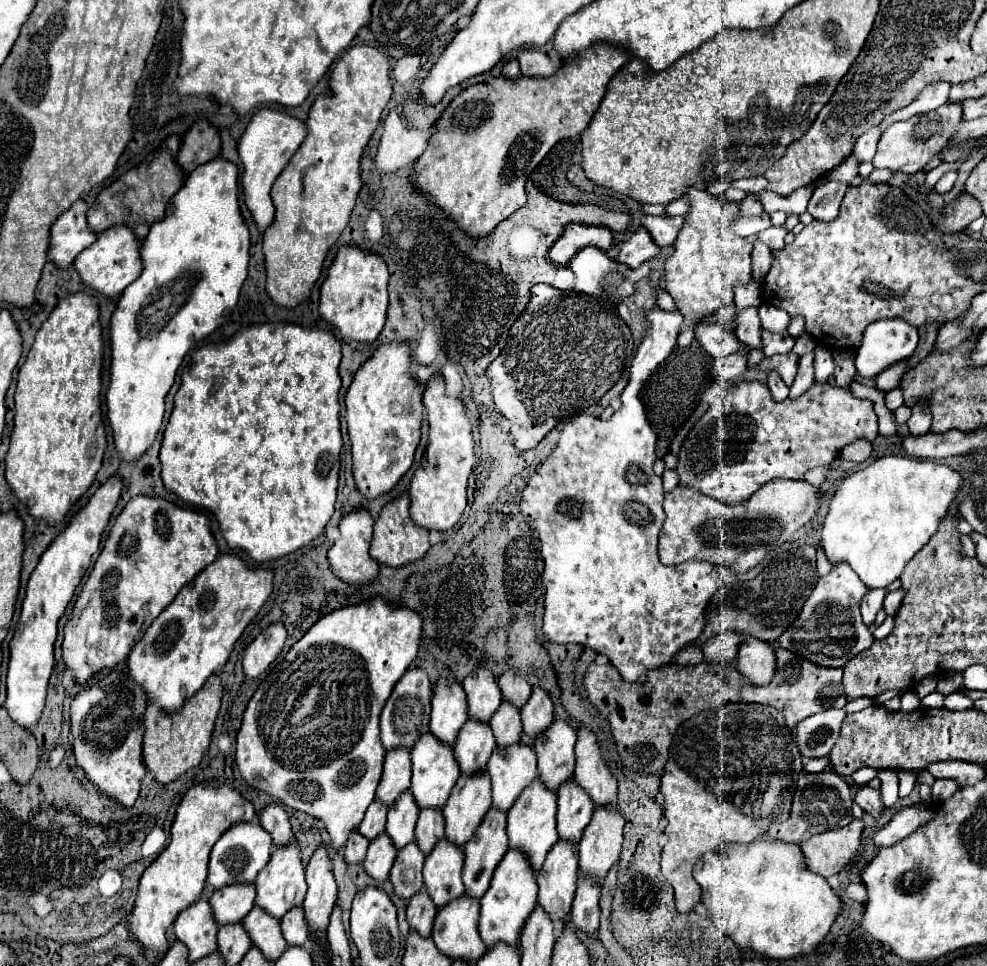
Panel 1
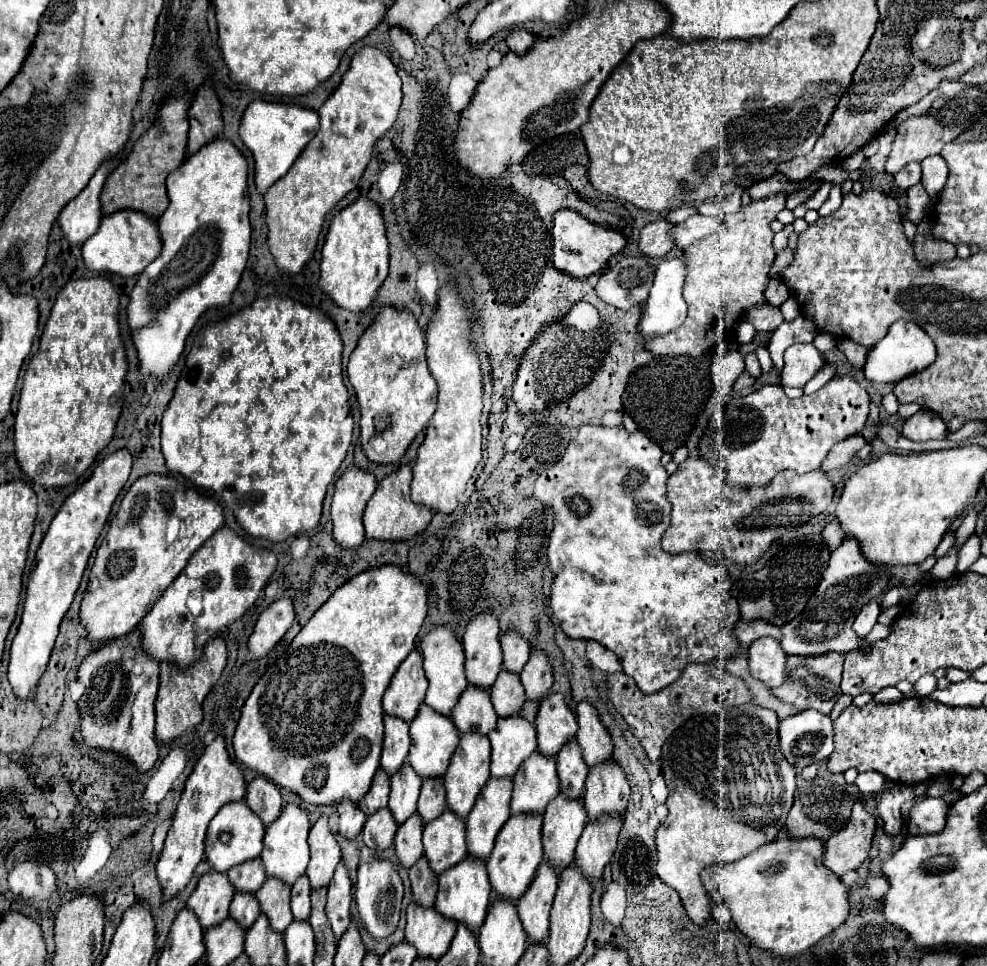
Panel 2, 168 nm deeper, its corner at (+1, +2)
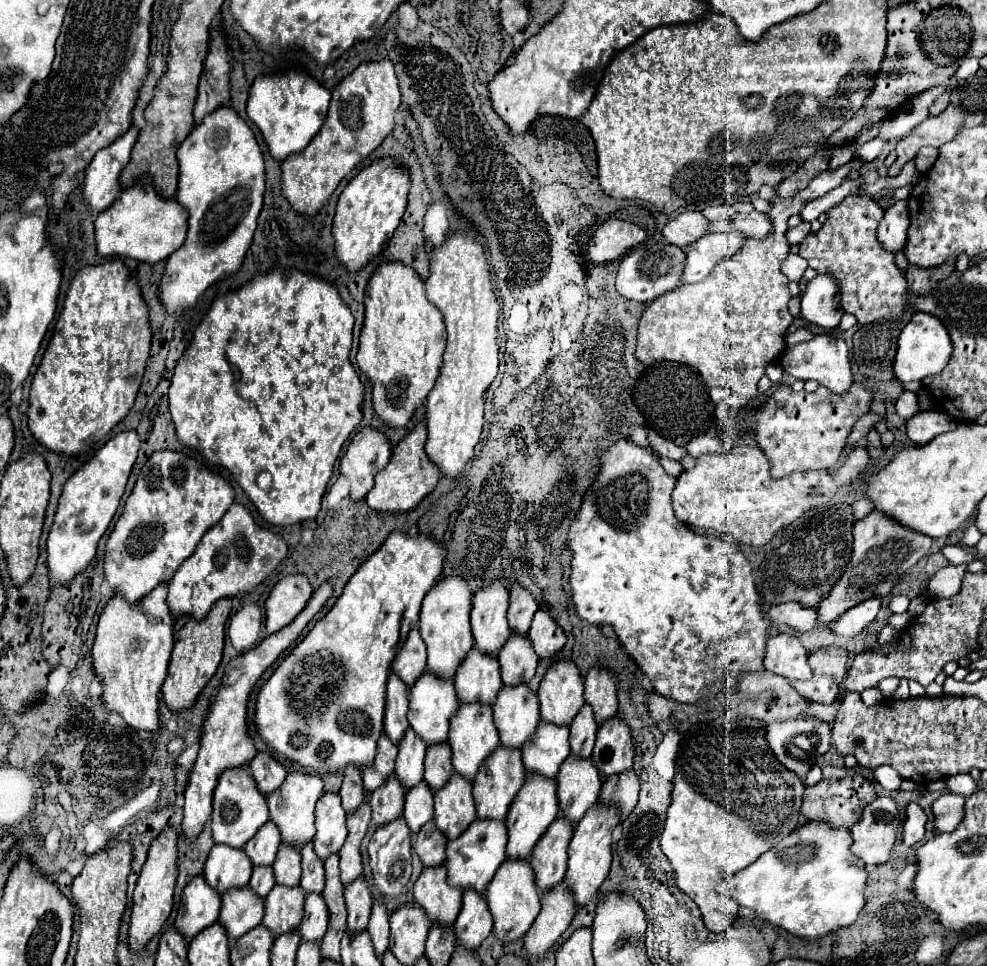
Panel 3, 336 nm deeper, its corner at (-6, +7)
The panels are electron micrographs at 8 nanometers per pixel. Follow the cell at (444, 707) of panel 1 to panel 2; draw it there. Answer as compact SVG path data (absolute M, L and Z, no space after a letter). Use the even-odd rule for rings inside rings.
M435 626L429 634L425 634L419 642L419 650L423 654L423 670L429 680L429 688L425 694L425 704L433 710L451 716L451 710L459 698L459 694L467 688L467 678L463 670L465 654L461 642L457 642L457 636L449 626Z

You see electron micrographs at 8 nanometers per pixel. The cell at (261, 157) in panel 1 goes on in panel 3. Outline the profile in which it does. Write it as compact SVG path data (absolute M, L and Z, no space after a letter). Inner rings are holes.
M288 71L282 75L258 77L252 83L246 115L260 129L270 155L276 161L284 161L286 157L304 151L312 137L320 131L326 119L328 103L330 91L324 89L318 81L304 75L302 71Z

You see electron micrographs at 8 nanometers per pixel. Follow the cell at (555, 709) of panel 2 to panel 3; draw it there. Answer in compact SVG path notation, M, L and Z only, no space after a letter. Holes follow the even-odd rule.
M558 661L552 663L550 669L546 671L540 689L538 689L538 699L540 699L540 717L552 725L570 725L572 719L576 717L578 709L584 707L584 683L580 677L580 671L574 663L568 661Z

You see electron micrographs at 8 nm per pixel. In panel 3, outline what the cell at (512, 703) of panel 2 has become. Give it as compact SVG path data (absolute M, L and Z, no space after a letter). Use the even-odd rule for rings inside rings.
M512 633L508 643L498 653L498 663L504 687L516 687L532 681L538 667L538 657L532 651L530 639L520 635L516 637L516 633Z

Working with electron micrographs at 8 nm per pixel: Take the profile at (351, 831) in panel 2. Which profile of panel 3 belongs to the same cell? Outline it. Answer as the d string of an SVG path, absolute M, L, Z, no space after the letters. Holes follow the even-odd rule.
M348 767L344 771L344 783L340 789L340 797L342 797L344 811L348 815L354 813L356 807L364 805L366 795L364 795L364 787L362 787L362 773L356 767Z

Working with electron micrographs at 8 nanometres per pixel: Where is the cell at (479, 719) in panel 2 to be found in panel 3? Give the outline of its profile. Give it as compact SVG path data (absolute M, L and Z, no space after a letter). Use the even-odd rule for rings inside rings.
M472 649L454 677L454 689L460 703L480 701L482 705L492 707L502 689L498 661Z

